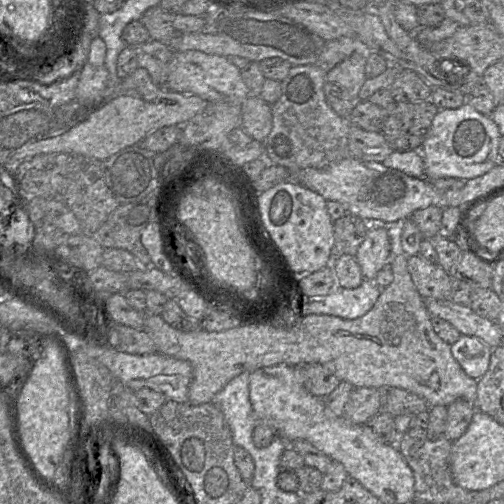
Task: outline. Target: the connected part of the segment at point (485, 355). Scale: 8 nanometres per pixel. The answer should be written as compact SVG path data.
M461 335L451 345L451 353L464 372L479 380L488 370L492 348L475 336Z

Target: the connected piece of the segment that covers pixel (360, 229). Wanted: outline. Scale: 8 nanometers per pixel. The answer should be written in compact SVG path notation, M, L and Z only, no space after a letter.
M353 215L345 216L333 222L332 259L341 255L356 255L369 229L369 222Z

